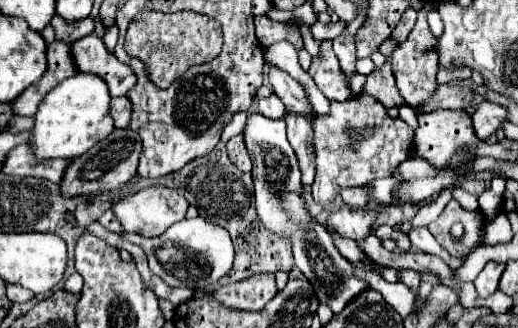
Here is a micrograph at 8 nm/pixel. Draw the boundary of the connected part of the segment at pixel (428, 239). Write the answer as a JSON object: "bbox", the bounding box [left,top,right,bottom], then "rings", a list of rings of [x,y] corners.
{"bbox":[409,227,464,269],"rings":[[[427,227],[412,228],[409,232],[411,244],[417,250],[437,255],[452,269],[459,268],[464,262],[461,258],[453,258],[433,237]]]}

